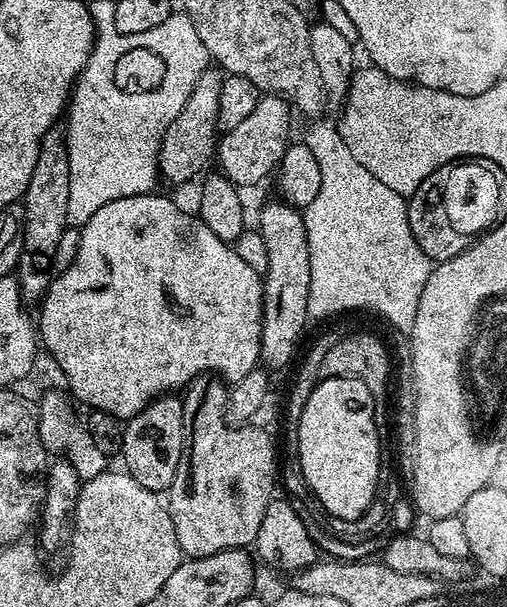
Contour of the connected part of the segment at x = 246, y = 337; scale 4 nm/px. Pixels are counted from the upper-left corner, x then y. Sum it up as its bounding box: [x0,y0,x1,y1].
[39,195,265,422]

